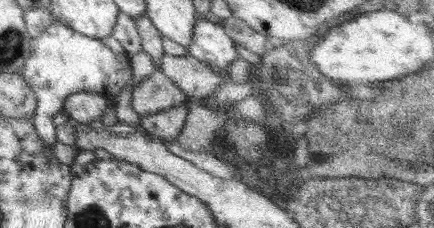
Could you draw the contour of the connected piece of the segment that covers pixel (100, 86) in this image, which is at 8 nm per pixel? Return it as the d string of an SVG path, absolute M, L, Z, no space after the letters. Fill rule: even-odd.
M55 21L39 37L34 38L21 75L37 98L32 122L39 134L38 138L46 143L46 148L53 148L56 127L52 126L52 118L64 107L65 98L78 91L88 91L101 94L110 102L132 84L133 71L125 52L117 55L99 38L87 37Z

